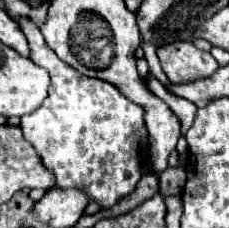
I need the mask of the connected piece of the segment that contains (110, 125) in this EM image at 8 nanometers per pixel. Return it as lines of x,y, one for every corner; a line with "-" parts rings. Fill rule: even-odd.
21,17
17,23
29,41
31,59
45,67
51,77
49,97
39,109
21,117
25,139
35,147
43,165
55,173
55,187
81,187
101,207
115,205
135,189
141,179
141,167
149,157
143,109
123,97
111,83
83,77
63,65
43,45
43,35
31,19

